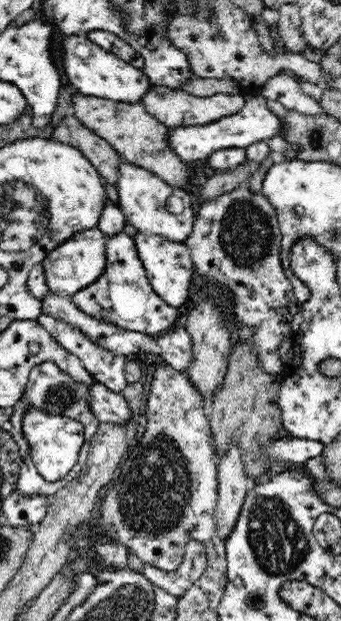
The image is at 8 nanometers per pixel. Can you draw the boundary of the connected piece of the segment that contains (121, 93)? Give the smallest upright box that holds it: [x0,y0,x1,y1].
[59,34,153,104]

